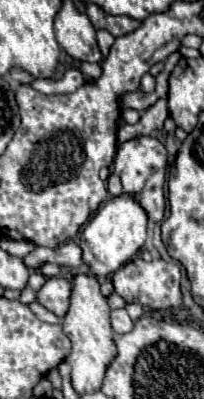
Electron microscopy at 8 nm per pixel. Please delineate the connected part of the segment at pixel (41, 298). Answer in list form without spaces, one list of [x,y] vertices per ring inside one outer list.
[[[52,277],[38,291],[38,303],[42,303],[56,317],[64,317],[70,307],[70,295],[72,295],[70,281],[66,281],[64,277]]]

